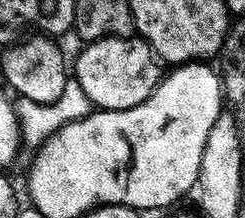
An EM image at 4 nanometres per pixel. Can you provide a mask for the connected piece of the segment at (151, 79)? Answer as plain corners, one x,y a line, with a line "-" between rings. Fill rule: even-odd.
108,36
91,40
77,56
77,65
72,65
72,75
83,86
90,105
101,110
127,110
151,95
154,86
163,75
162,65
153,55
153,47
146,40
132,36

